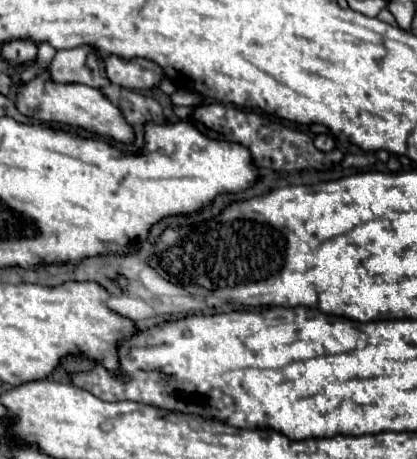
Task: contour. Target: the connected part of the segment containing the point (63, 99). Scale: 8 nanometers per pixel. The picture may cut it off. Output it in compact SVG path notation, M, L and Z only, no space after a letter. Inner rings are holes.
M48 72L42 74L42 78L36 78L28 84L22 84L16 98L16 108L38 122L50 122L50 124L66 124L74 128L82 128L86 132L94 132L98 136L110 138L120 144L132 144L134 142L134 130L126 122L122 110L112 104L100 90L90 88L86 84L56 84L50 80Z

